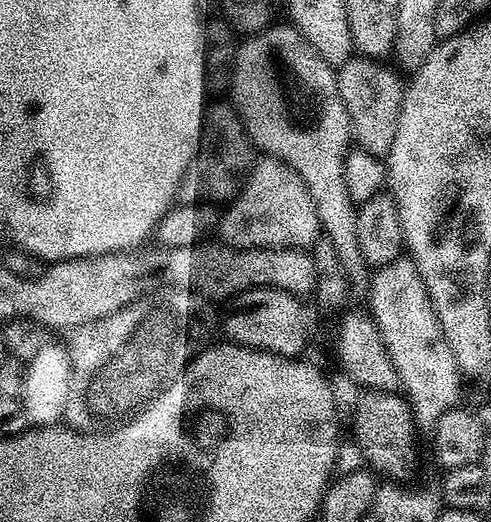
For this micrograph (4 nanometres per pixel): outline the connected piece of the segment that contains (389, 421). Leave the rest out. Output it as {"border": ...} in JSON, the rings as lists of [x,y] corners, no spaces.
{"border":[[[364,390],[352,412],[352,432],[356,445],[362,450],[364,463],[373,473],[392,482],[408,482],[416,472],[420,452],[416,449],[418,429],[412,416],[412,406],[400,392]]]}

